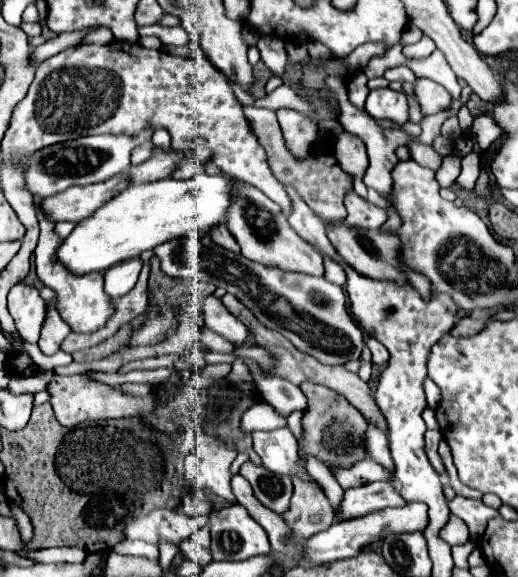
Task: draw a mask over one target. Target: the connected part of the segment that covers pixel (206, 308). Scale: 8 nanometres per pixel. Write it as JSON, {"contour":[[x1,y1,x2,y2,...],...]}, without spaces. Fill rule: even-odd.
{"contour":[[209,295,203,299,203,317,205,317,205,327,215,331,217,335,225,337,227,341,231,341,235,347,241,347,247,337,249,337,249,329,229,313,229,309,221,303,221,299,217,299,215,295]]}

